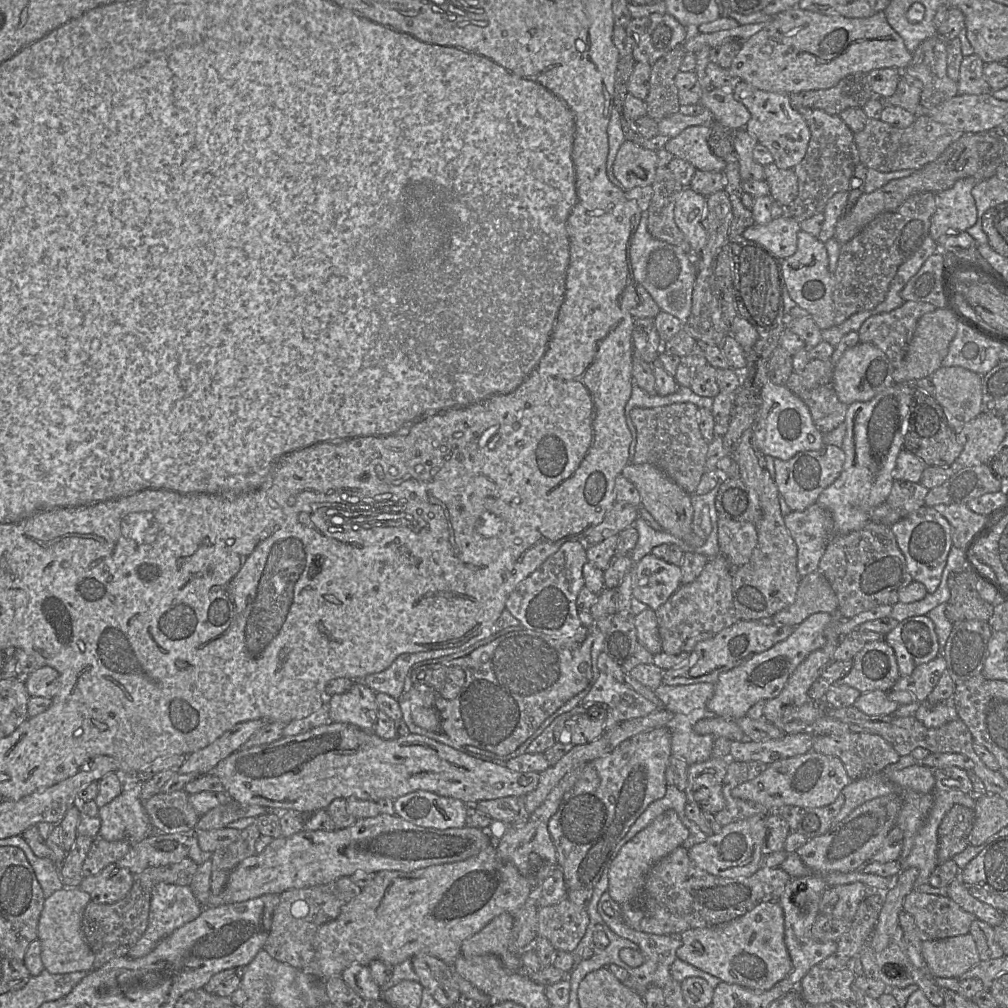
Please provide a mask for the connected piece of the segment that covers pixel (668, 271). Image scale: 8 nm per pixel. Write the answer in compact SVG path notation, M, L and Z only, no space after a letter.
M641 212L638 228L629 245L633 278L648 291L661 311L675 316L684 325L692 308L692 293L697 275L696 255L655 239L648 231L647 221L648 212Z

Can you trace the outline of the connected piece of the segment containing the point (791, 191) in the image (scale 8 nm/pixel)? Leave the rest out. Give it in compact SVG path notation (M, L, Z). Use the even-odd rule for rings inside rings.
M775 163L764 166L765 180L770 196L775 202L787 207L798 194L798 179L794 169L781 169Z

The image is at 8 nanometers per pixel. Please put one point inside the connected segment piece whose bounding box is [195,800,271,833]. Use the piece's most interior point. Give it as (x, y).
(221, 816)

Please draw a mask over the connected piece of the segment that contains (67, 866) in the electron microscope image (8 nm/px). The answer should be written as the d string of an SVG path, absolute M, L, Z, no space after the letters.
M79 835L64 861L60 865L60 876L64 887L79 887L84 876L82 865L92 845L93 838Z

